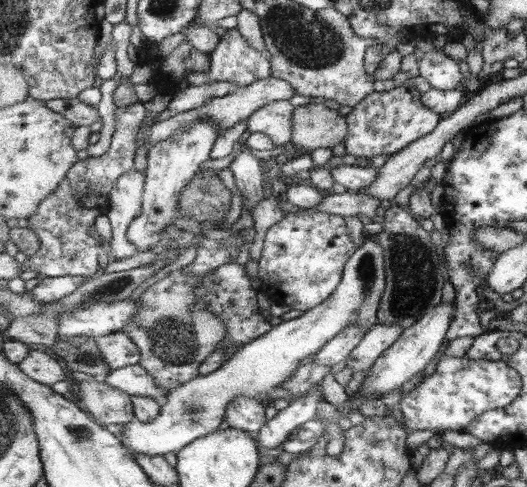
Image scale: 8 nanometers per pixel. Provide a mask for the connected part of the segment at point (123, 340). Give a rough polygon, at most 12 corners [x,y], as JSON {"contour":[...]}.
{"contour":[[122,332],[94,341],[112,370],[138,365],[138,347]]}

